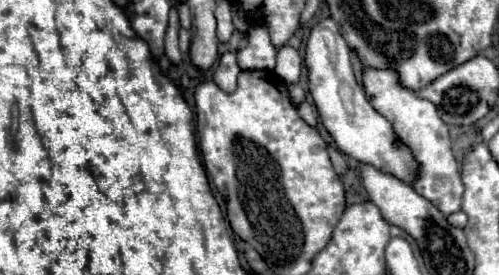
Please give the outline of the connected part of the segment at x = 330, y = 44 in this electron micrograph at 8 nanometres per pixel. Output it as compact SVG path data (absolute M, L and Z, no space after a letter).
M332 18L318 22L308 36L306 56L308 68L308 90L318 108L318 116L326 128L326 132L334 138L340 152L356 158L358 162L372 164L374 168L398 176L402 182L412 184L416 160L400 142L396 142L396 134L386 118L382 118L366 100L362 84L356 80L350 50L340 34L338 24Z

